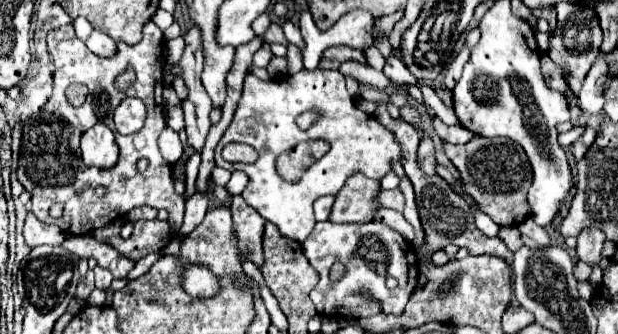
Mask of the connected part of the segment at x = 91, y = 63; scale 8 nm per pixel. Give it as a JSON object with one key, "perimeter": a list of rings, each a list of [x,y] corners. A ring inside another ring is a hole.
{"perimeter":[[[149,21],[143,27],[143,39],[129,47],[127,43],[117,43],[117,53],[113,57],[99,57],[91,53],[81,39],[77,39],[73,25],[63,25],[59,29],[49,31],[47,35],[49,53],[55,61],[55,85],[53,95],[43,105],[43,109],[29,117],[23,127],[23,143],[21,157],[17,167],[17,177],[21,185],[31,193],[31,211],[43,223],[53,223],[61,227],[67,235],[81,235],[93,229],[105,227],[115,219],[127,215],[131,209],[149,205],[165,209],[171,219],[171,231],[179,237],[185,213],[185,197],[173,191],[173,171],[171,165],[161,157],[157,147],[159,133],[165,127],[165,105],[163,105],[163,33],[161,29]],[[127,67],[135,71],[135,83],[127,89],[117,89],[115,79]],[[71,83],[85,83],[89,89],[87,101],[81,107],[71,107],[65,97],[65,89]],[[123,97],[139,97],[147,107],[147,119],[139,133],[135,135],[117,135],[119,145],[119,165],[111,169],[83,167],[79,139],[81,135],[97,123],[105,123],[113,129],[113,111],[123,101]],[[139,159],[147,159],[149,167],[145,171],[137,171],[135,163]],[[95,187],[105,187],[105,195],[99,197]],[[53,203],[63,203],[65,213],[61,219],[53,219],[49,215],[49,207]]]}

